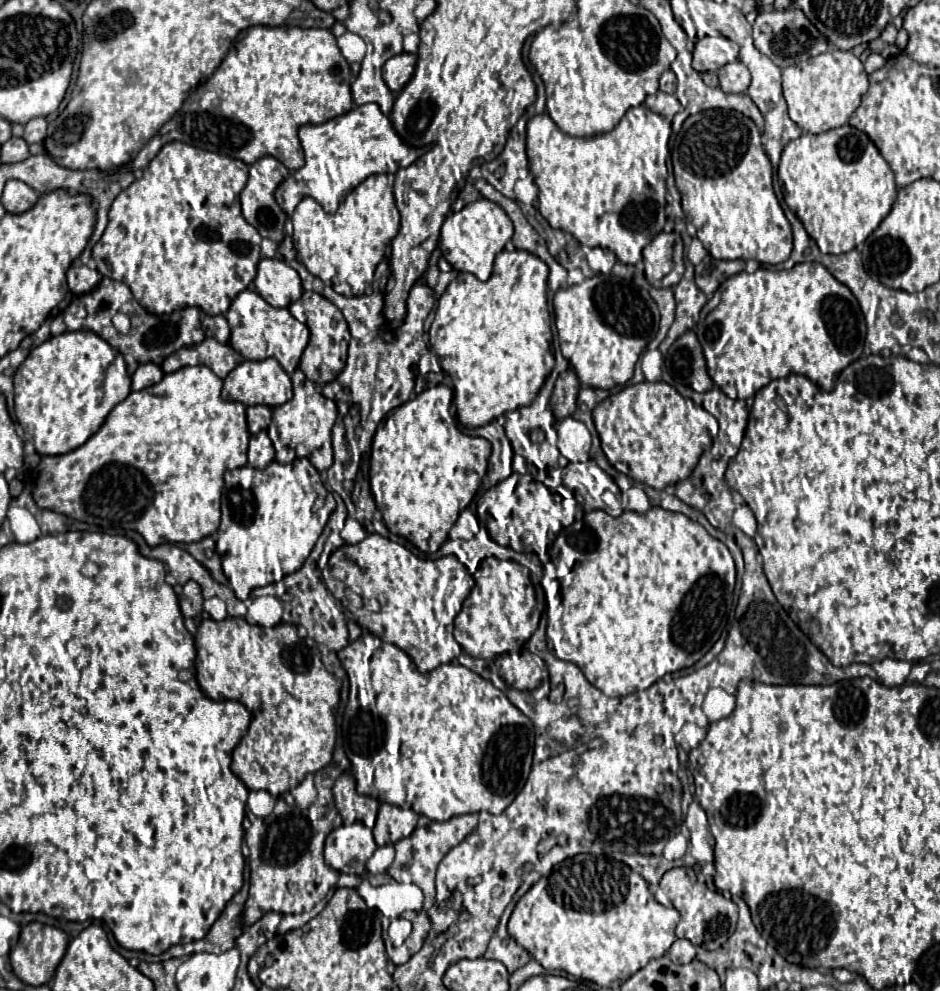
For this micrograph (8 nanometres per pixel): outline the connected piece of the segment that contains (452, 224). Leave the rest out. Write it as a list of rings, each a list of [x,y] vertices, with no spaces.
[[[480,198],[472,204],[466,204],[460,212],[454,212],[450,218],[446,218],[440,236],[440,250],[454,270],[470,272],[478,280],[488,280],[492,274],[492,262],[496,254],[504,250],[504,244],[512,238],[512,234],[514,226],[508,214],[496,202]]]

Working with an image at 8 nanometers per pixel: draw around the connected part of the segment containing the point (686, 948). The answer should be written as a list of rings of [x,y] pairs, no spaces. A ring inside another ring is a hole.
[[[677,939],[670,947],[667,955],[675,964],[689,964],[694,960],[697,947],[689,940]]]

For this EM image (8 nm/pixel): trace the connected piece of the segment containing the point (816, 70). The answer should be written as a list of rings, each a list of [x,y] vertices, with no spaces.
[[[828,48],[824,54],[798,62],[782,70],[782,88],[788,102],[790,118],[808,134],[822,134],[848,124],[852,112],[860,106],[868,90],[868,74],[862,62],[844,50]]]

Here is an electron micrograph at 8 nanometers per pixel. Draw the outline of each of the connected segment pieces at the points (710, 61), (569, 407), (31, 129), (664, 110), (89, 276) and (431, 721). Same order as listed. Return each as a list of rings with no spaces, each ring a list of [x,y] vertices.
[[[706,36],[696,42],[694,48],[694,62],[692,68],[698,72],[706,70],[718,70],[728,62],[738,60],[738,46],[736,42],[724,38],[724,36]]]
[[[568,368],[566,372],[562,372],[556,380],[554,386],[554,394],[550,398],[550,406],[552,412],[558,420],[572,416],[572,412],[576,410],[576,396],[580,392],[580,382],[576,378],[576,372],[572,368]]]
[[[32,118],[26,126],[24,126],[24,140],[28,144],[34,144],[34,142],[42,142],[46,136],[46,118]]]
[[[656,92],[656,94],[648,96],[648,98],[644,100],[644,104],[646,104],[652,112],[664,116],[668,122],[674,118],[676,112],[682,110],[682,104],[678,102],[678,98],[672,96],[672,94],[664,94],[664,92]]]
[[[70,266],[68,270],[68,286],[74,294],[88,294],[100,282],[100,274],[88,266]]]
[[[370,632],[342,648],[338,658],[350,678],[350,700],[344,716],[354,716],[354,720],[342,720],[344,750],[352,762],[360,794],[408,806],[436,822],[480,812],[482,808],[490,814],[500,814],[510,806],[530,774],[534,724],[502,690],[462,664],[442,664],[428,674],[420,674],[404,650],[382,642]]]

